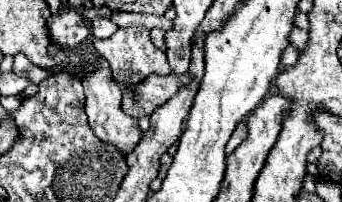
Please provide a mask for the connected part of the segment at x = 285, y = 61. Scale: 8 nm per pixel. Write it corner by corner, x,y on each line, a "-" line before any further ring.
288,44
286,48
284,48
284,52
282,52
282,56
280,56
280,60
282,60
282,66
292,66
296,60
298,60
298,50
296,50
296,46
294,44

